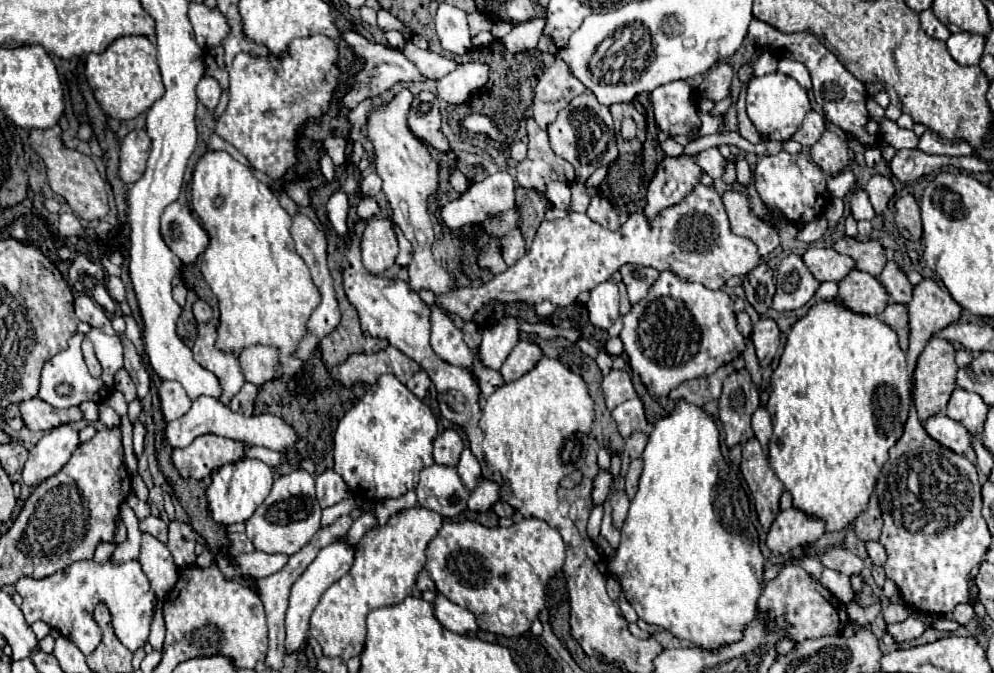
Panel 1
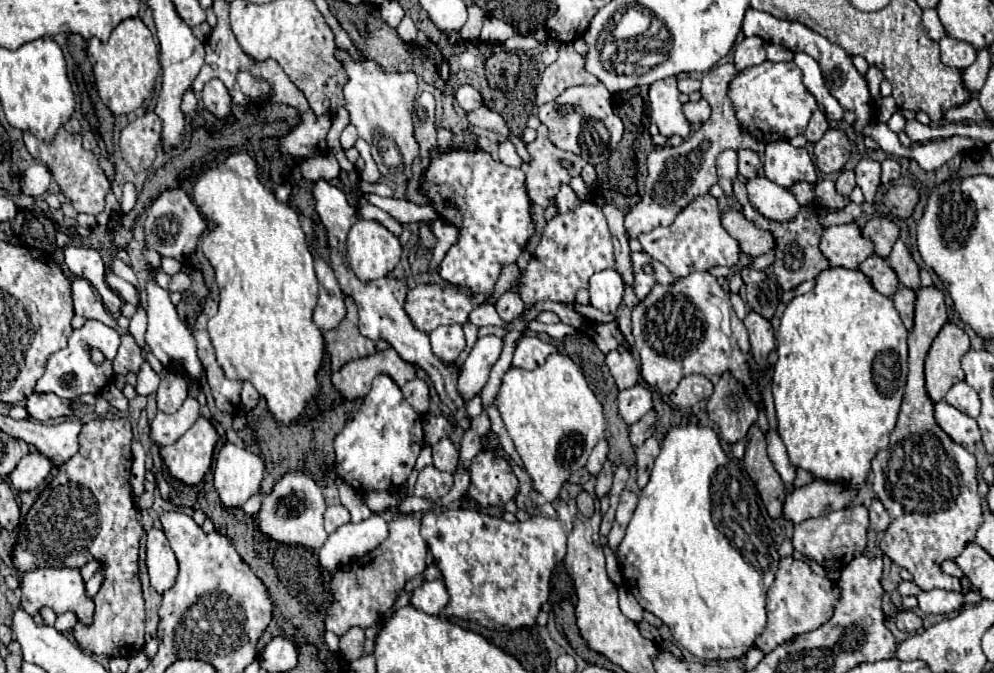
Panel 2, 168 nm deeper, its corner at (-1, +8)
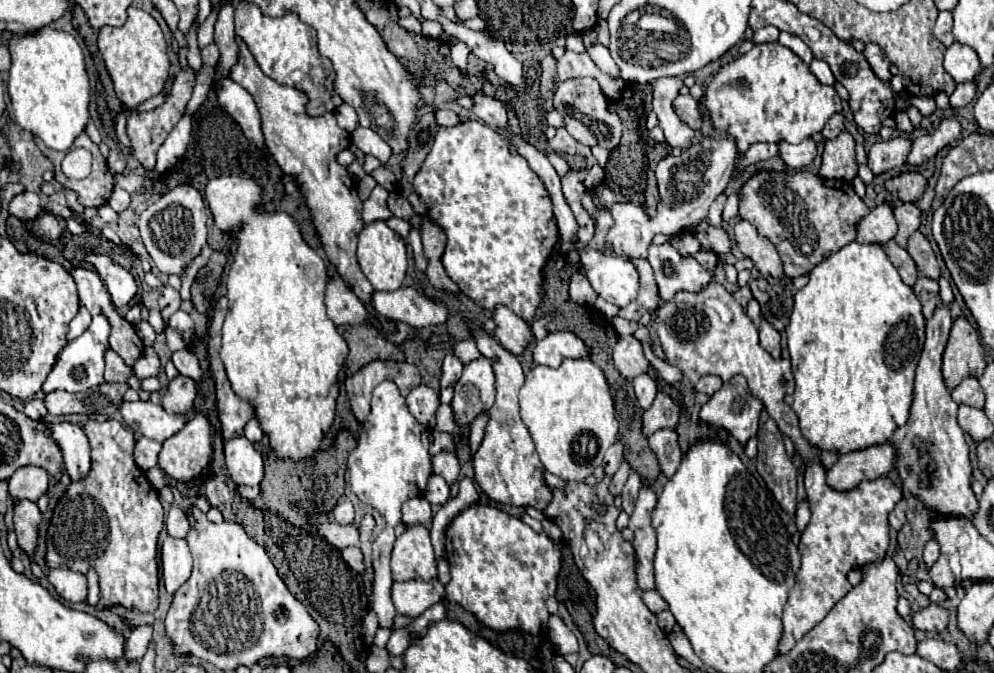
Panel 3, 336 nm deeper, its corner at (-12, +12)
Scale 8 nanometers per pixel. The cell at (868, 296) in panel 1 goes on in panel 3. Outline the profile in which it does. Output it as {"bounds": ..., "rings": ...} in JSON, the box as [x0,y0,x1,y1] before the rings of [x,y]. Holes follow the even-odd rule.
{"bounds":[883,241,919,287],"rings":[[[895,241],[885,243],[885,245],[883,245],[883,251],[887,253],[887,257],[889,257],[889,261],[893,263],[893,267],[899,271],[901,281],[903,281],[905,285],[913,287],[919,273],[917,273],[917,267],[915,267],[913,259],[909,257],[909,253],[907,253],[905,249],[901,249]]]}

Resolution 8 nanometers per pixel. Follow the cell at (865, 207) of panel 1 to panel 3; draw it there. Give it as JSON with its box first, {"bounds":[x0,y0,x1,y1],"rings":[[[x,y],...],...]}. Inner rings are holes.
{"bounds":[869,137,911,175],"rings":[[[897,137],[897,139],[889,139],[889,141],[879,141],[871,147],[869,151],[869,169],[873,171],[873,175],[885,173],[889,169],[901,167],[907,159],[907,153],[911,149],[911,141],[907,137]]]}

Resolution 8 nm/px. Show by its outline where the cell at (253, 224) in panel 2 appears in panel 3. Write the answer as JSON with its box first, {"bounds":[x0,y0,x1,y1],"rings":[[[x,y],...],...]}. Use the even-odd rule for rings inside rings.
{"bounds":[205,175,347,459],"rings":[[[221,175],[205,187],[215,227],[219,231],[235,231],[237,239],[237,253],[227,279],[229,311],[223,323],[221,359],[233,391],[253,403],[273,451],[289,459],[305,459],[319,449],[325,431],[333,425],[339,395],[337,373],[345,363],[347,343],[325,313],[325,261],[305,243],[301,225],[289,213],[261,211],[261,193],[263,189],[253,179],[241,175]]]}

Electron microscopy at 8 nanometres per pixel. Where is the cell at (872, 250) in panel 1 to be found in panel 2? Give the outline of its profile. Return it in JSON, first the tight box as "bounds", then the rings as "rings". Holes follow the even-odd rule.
{"bounds":[864,217,900,259],"rings":[[[874,217],[874,219],[870,219],[866,223],[864,235],[874,241],[876,255],[886,259],[890,255],[890,251],[892,251],[892,245],[896,243],[896,239],[900,235],[900,229],[898,229],[898,225],[894,221],[890,221],[886,217]]]}

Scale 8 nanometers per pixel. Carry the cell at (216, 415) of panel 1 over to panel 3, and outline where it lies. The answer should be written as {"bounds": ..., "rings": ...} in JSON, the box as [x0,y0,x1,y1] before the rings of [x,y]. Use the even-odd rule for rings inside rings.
{"bounds":[121,401,191,443],"rings":[[[151,401],[123,403],[121,413],[123,413],[123,421],[129,427],[137,429],[141,435],[155,439],[159,443],[179,433],[185,427],[185,423],[191,419],[191,413],[169,415],[161,405],[155,405]]]}

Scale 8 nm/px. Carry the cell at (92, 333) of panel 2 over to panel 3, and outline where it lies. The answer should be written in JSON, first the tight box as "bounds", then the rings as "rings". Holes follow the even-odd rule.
{"bounds":[43,315,111,393],"rings":[[[95,315],[89,329],[81,337],[69,341],[65,345],[65,349],[59,353],[53,371],[49,373],[49,377],[43,383],[43,391],[51,393],[57,389],[63,389],[63,391],[79,393],[79,391],[87,391],[95,385],[101,385],[105,381],[103,371],[105,371],[105,351],[109,349],[109,335],[111,335],[109,319],[105,315]]]}

